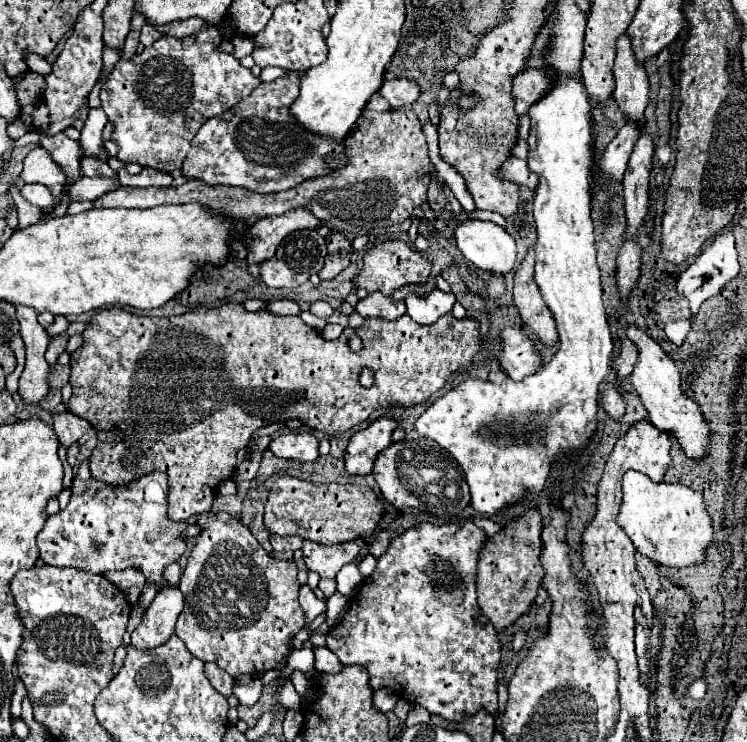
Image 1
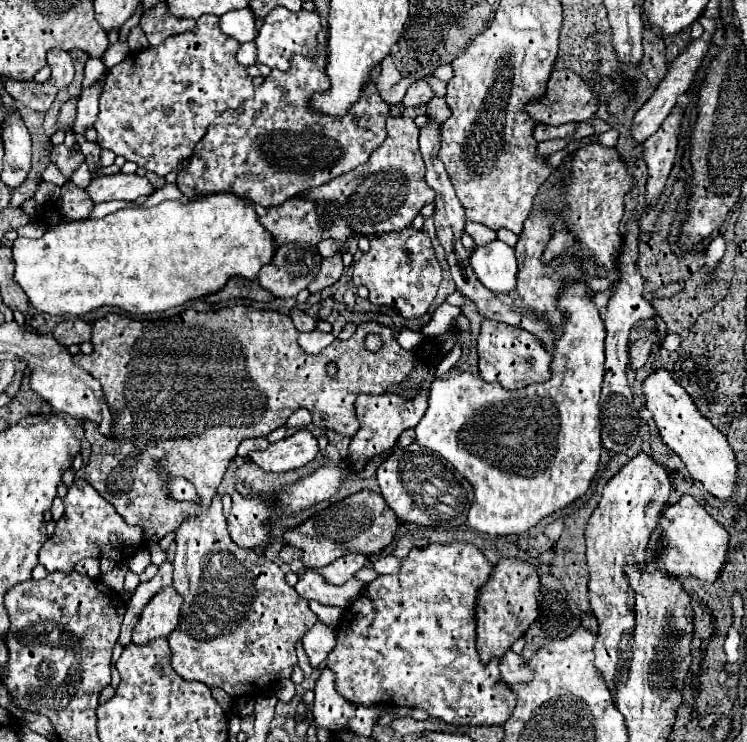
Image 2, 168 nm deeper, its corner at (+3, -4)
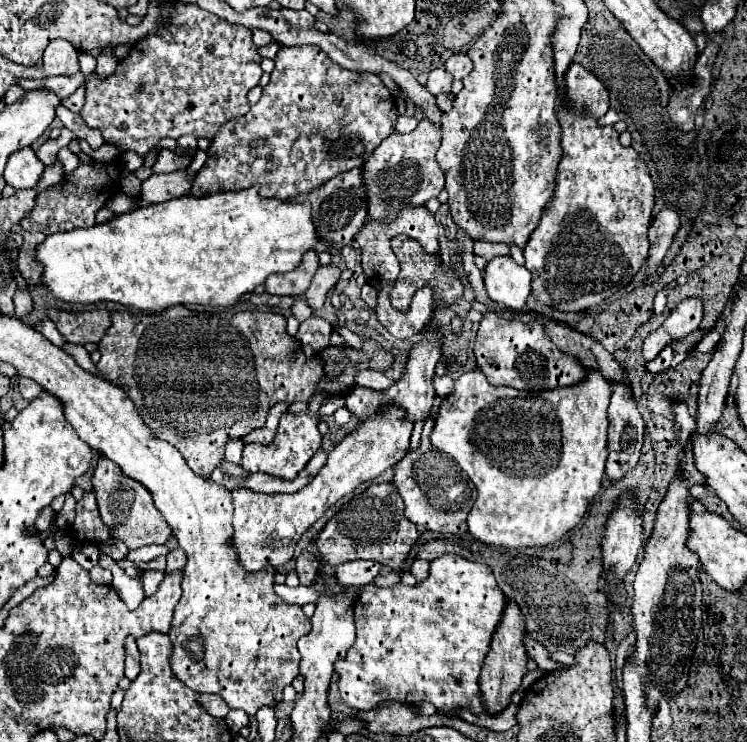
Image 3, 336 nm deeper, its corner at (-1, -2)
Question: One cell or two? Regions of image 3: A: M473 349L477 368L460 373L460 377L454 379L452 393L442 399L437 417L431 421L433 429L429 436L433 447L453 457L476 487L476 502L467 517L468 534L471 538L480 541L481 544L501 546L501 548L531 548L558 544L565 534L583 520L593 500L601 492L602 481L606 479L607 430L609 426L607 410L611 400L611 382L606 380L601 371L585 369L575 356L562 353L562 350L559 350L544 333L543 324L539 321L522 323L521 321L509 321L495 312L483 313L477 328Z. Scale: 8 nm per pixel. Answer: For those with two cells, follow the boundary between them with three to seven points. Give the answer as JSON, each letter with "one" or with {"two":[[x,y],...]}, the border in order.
{"A":{"two":[[476,368],[494,385],[526,390],[574,384],[584,375],[585,369]]}}

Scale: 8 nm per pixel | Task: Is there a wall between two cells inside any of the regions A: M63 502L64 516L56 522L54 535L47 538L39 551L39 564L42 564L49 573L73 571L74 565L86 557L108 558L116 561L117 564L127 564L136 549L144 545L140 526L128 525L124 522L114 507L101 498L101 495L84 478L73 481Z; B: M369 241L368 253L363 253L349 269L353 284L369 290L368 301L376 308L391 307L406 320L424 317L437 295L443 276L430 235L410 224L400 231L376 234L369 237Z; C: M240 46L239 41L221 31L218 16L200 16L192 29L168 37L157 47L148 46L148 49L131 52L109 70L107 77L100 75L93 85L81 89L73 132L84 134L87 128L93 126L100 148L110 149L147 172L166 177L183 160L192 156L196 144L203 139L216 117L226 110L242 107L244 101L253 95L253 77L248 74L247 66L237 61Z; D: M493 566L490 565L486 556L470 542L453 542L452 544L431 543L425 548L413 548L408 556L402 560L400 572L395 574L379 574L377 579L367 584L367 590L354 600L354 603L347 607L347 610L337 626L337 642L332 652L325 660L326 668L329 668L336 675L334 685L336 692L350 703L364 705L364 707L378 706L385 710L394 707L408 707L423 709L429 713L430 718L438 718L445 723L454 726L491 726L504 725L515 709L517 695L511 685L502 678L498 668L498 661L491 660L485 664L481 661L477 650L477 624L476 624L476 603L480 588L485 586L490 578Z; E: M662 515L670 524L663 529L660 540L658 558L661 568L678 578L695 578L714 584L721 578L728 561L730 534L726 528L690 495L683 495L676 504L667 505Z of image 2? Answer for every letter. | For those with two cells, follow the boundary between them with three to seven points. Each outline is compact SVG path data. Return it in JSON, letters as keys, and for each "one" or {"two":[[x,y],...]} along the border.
{"A":"one","B":"one","C":{"two":[[106,77],[99,95],[98,112],[92,123],[93,125]]},"D":"one","E":"one"}

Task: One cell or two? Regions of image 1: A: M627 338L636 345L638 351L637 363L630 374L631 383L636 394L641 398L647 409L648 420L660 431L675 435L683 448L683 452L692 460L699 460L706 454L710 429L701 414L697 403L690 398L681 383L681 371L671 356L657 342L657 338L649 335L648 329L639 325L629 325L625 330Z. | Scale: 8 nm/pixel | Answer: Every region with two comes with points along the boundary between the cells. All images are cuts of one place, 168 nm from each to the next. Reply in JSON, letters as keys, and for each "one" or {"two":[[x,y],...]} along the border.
{"A":"one"}

